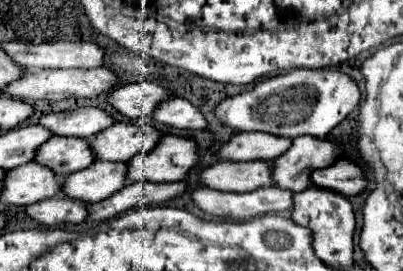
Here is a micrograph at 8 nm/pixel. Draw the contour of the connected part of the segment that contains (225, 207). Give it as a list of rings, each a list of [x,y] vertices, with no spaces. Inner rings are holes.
[[[199,187],[191,193],[191,199],[201,211],[229,219],[251,219],[257,215],[289,211],[293,207],[293,193],[277,187],[261,187],[249,193],[221,193]]]

